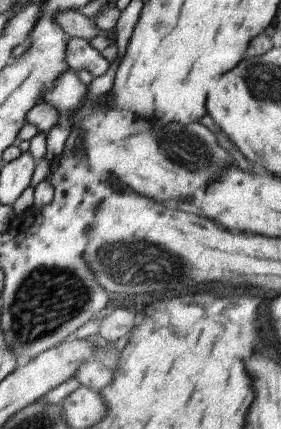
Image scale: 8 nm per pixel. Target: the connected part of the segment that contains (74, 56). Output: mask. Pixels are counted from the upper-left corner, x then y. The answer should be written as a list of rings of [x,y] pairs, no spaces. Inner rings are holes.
[[[80,37],[70,39],[66,54],[66,62],[73,71],[86,70],[93,78],[107,75],[113,68],[113,64],[109,64],[109,60],[99,50]]]

